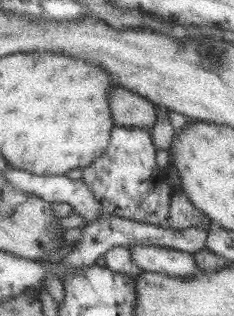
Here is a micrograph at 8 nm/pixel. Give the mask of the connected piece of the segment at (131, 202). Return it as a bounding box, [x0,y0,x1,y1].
[80,125,211,230]

